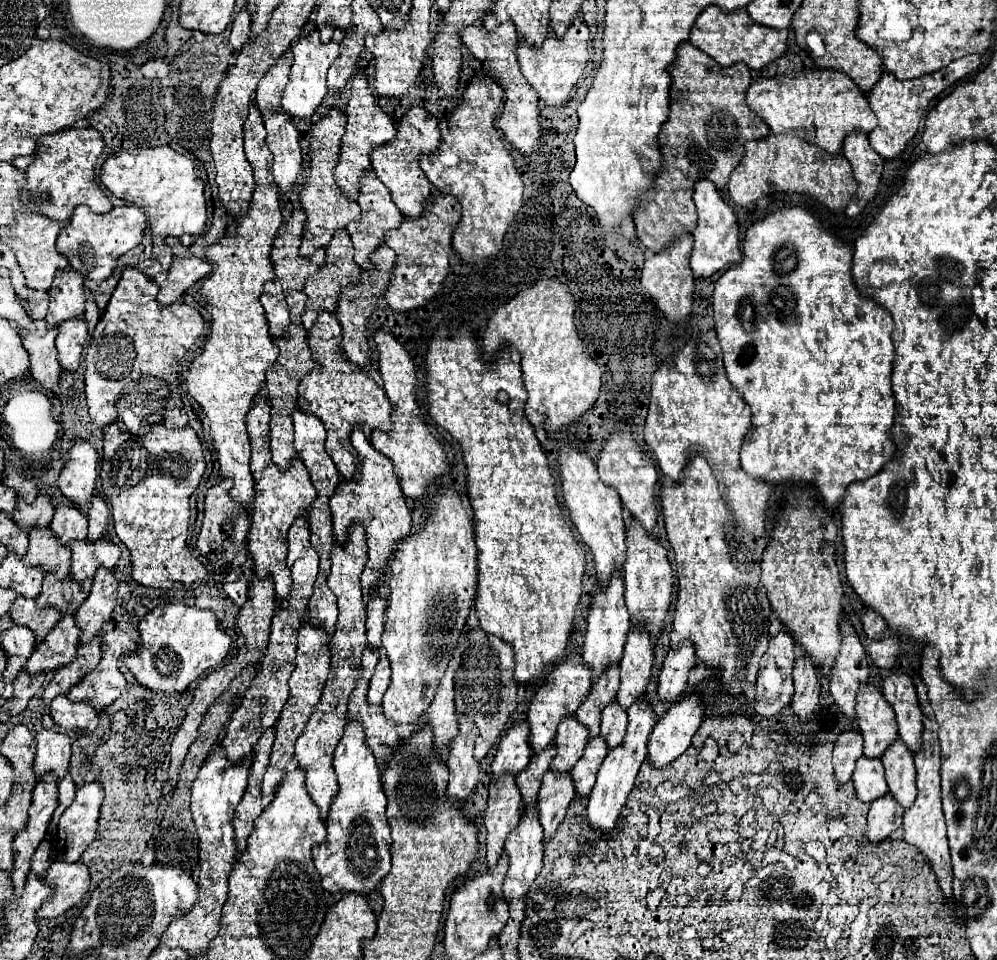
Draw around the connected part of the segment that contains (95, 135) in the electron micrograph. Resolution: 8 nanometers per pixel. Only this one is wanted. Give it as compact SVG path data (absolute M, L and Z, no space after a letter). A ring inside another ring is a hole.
M69 128L37 140L35 160L27 166L27 184L19 190L19 200L31 212L47 216L51 220L65 222L71 218L73 210L81 204L89 206L95 214L109 212L111 200L95 182L95 162L103 152L103 136L95 128Z

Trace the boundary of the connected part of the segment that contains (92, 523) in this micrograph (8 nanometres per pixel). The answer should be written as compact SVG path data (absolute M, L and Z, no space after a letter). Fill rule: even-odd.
M93 496L89 506L89 540L101 540L109 524L109 508L101 496Z

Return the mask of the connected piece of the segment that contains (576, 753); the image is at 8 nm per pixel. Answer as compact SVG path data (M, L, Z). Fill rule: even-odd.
M565 716L557 728L557 756L551 762L553 772L571 772L577 760L583 756L585 744L589 740L589 728L579 724L575 716Z

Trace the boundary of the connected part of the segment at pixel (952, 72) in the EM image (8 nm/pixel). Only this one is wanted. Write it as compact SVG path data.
M971 54L971 56L963 56L963 58L953 60L949 66L945 66L933 74L925 74L925 76L913 78L913 80L899 80L891 72L883 72L881 80L867 94L871 108L879 118L877 128L869 134L871 148L877 150L883 158L899 156L905 150L907 142L917 134L919 122L925 118L927 106L931 104L931 100L935 100L943 90L947 90L949 86L953 86L955 82L959 82L967 74L975 72L979 68L979 64L981 64L981 56Z

